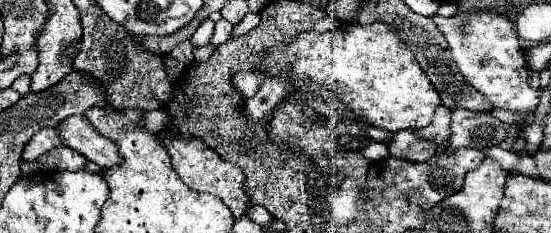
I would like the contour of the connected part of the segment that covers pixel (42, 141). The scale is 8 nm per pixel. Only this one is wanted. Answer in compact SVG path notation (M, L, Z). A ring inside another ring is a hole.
M55 128L41 129L26 143L22 159L24 161L34 161L44 153L48 153L50 149L58 147L58 145L60 145L60 139L58 139Z

